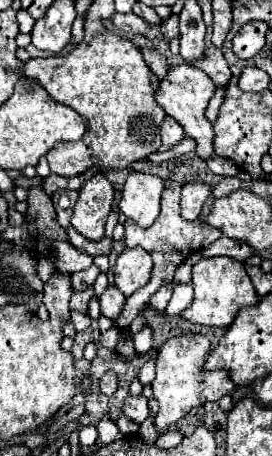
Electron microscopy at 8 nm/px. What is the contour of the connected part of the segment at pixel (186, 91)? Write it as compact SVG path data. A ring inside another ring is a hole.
M178 65L178 67L170 67L168 75L160 83L160 89L156 91L158 105L182 125L186 137L196 141L196 155L204 161L208 161L214 155L214 129L212 123L206 119L206 107L214 97L214 89L216 85L212 83L212 79L204 77L200 69L192 65Z

